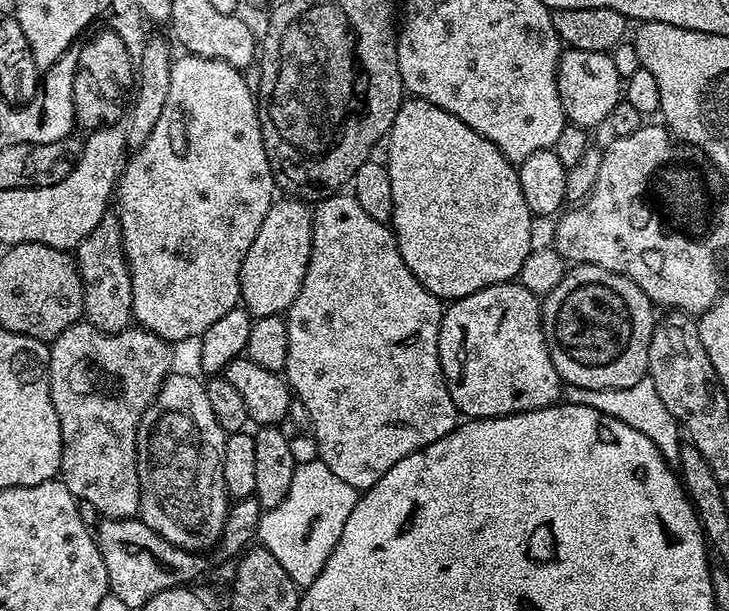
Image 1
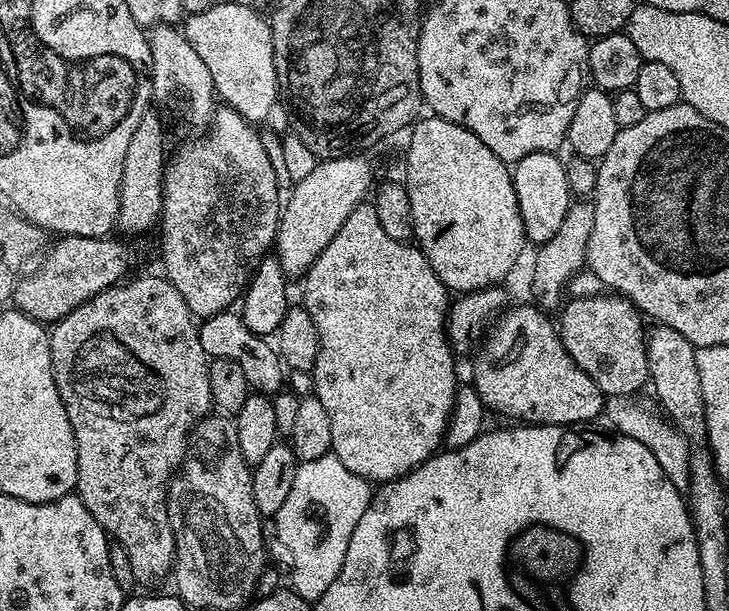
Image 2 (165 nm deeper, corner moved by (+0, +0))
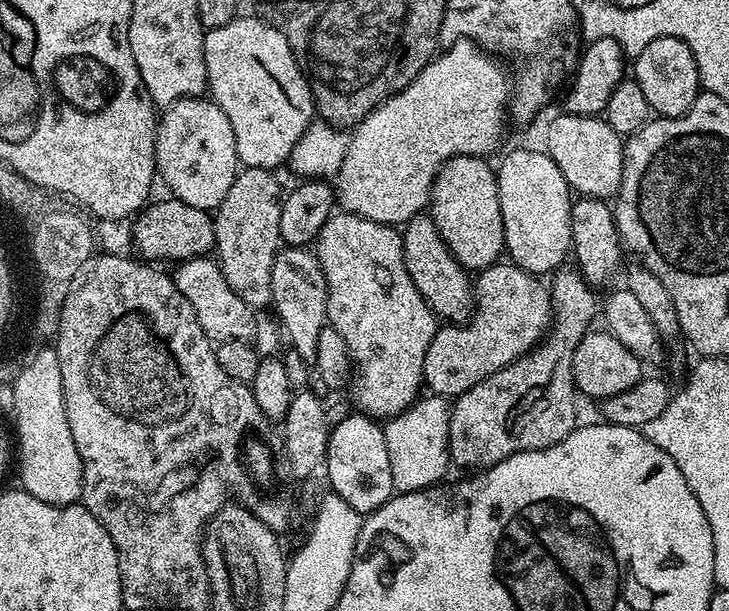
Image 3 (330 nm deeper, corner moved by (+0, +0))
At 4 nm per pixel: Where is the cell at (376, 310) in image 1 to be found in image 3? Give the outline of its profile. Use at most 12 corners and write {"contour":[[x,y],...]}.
{"contour":[[337,211],[316,235],[351,403],[421,395],[438,317],[393,225]]}

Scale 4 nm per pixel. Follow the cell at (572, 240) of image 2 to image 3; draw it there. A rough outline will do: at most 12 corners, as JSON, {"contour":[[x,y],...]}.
{"contour":[[550,280],[543,340],[455,397],[453,465],[483,470],[578,427],[574,350],[598,316]]}

